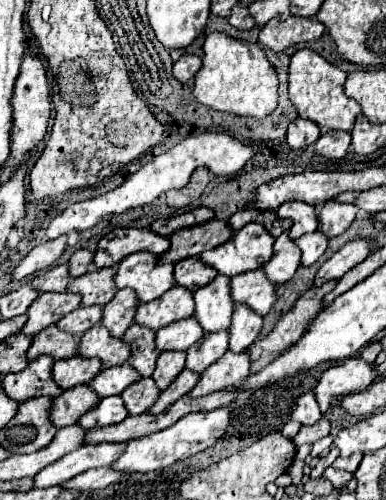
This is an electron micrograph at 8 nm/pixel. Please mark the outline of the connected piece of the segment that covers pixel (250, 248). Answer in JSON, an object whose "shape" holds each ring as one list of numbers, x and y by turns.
{"shape":[[249,223,233,235,231,241,201,253,201,259,217,269,219,275,239,275,263,267,273,257,275,237,259,223]]}

